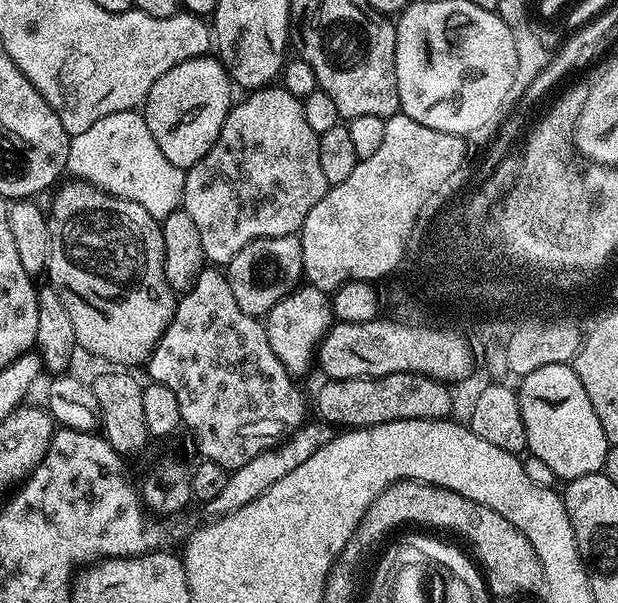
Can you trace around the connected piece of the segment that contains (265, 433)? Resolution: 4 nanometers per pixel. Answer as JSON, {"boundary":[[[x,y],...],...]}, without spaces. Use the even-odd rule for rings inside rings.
{"boundary":[[[205,267],[197,275],[196,282],[179,294],[176,310],[146,362],[147,380],[162,383],[174,391],[178,407],[182,410],[183,428],[192,429],[192,441],[200,452],[199,456],[229,471],[243,466],[240,459],[249,457],[252,460],[267,449],[281,445],[291,433],[297,433],[310,417],[310,401],[305,390],[297,384],[278,355],[274,355],[274,347],[268,348],[272,363],[276,365],[274,375],[262,373],[262,355],[256,355],[256,351],[250,351],[240,359],[240,345],[264,345],[265,339],[266,347],[270,347],[265,322],[246,315],[246,311],[238,307],[227,276],[219,268]],[[240,315],[246,321],[242,323],[242,329],[246,329],[242,343]],[[258,379],[276,379],[276,389],[294,388],[294,395],[303,397],[300,417],[262,417],[240,425],[240,387],[246,387],[248,391],[248,383]]]}

